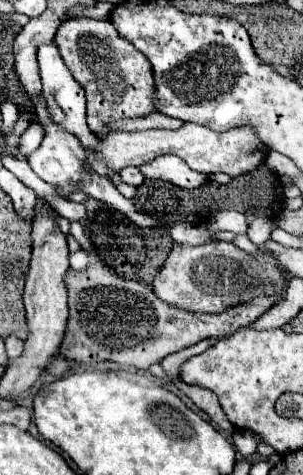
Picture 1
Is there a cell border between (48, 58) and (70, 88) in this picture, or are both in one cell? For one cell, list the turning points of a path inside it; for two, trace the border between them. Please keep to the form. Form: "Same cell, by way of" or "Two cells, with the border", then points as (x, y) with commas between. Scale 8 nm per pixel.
Same cell, by way of (58, 73)

